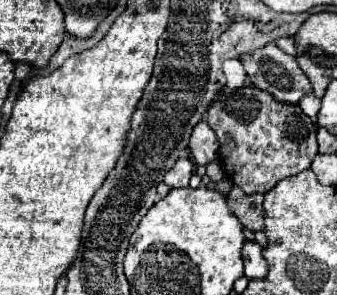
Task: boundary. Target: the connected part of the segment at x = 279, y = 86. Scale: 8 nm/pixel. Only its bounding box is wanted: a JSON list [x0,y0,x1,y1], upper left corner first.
[242,42,312,104]

